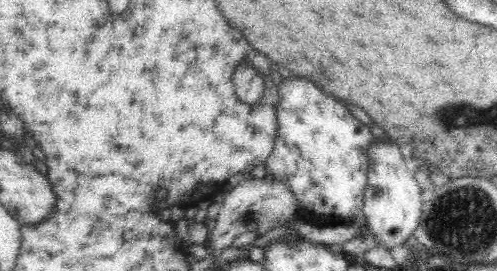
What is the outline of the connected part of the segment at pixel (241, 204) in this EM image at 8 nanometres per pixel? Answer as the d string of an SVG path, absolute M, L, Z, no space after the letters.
M269 175L263 178L246 176L229 193L224 195L220 212L216 217L213 233L208 235L207 246L210 251L219 254L232 245L233 240L243 233L255 232L255 237L263 237L272 229L299 221L296 213L302 210L288 185Z

